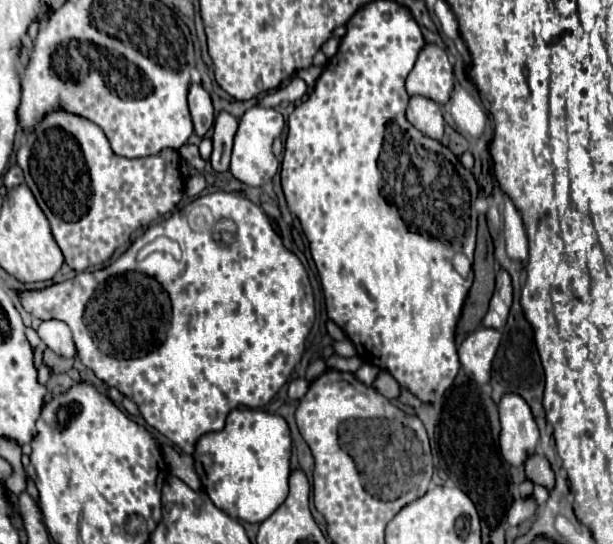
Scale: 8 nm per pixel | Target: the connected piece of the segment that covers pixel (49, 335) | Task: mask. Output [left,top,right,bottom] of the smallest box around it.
[37,319,75,357]

